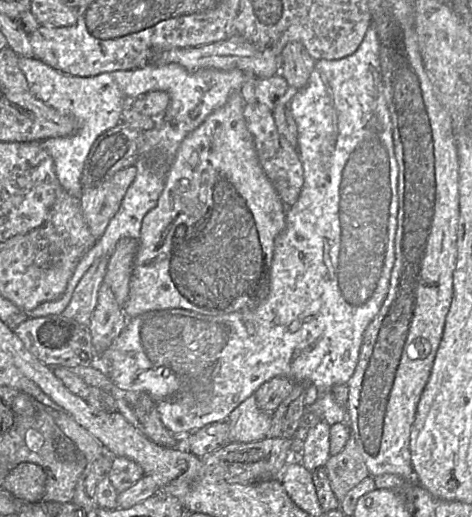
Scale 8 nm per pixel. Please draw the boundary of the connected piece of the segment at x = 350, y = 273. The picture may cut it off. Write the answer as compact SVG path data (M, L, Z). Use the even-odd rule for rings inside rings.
M369 26L362 43L350 56L316 61L308 84L299 91L293 91L291 99L291 112L298 128L298 151L303 166L304 183L296 203L288 208L286 227L275 241L273 259L265 282L266 289L269 289L267 296L250 308L225 314L203 314L185 309L155 310L140 314L127 320L119 336L90 365L102 371L121 390L148 393L156 402L162 423L175 434L187 434L210 423L227 420L239 404L255 394L263 383L276 376L285 376L296 384L312 383L306 390L307 406L313 404L319 394L331 392L333 386L348 384L359 359L365 330L387 295L395 259L399 168L394 151L392 121L384 95L380 46L375 27Z

